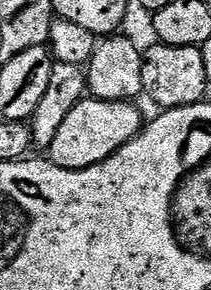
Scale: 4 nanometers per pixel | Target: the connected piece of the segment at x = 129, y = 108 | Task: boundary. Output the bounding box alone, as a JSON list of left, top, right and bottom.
[48,98,144,170]

